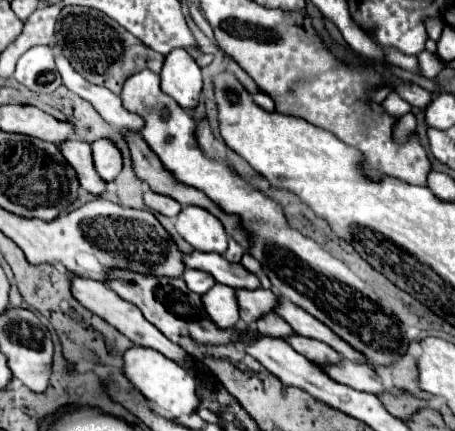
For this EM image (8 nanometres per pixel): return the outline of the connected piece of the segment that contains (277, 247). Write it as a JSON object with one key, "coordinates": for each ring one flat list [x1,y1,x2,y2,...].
{"coordinates":[[150,70,132,74,124,84,122,102,126,110,144,118,146,124,140,130,142,138,158,154,162,164,174,172,176,180,202,190,222,210,242,216,242,224,250,234,254,232,250,254,262,264,272,286,282,298,294,302,324,322,332,332,360,350,370,360,370,364,374,364,374,368,388,366,408,350,408,338,404,334,402,322,396,320,386,304,376,300,376,294,370,292,368,286,342,260,330,256,314,240,290,228,282,208,274,200,262,196,262,192,256,192,244,180,236,178,232,168,202,156,194,138,194,120,182,106,178,106,176,100,160,90,158,74]]}

